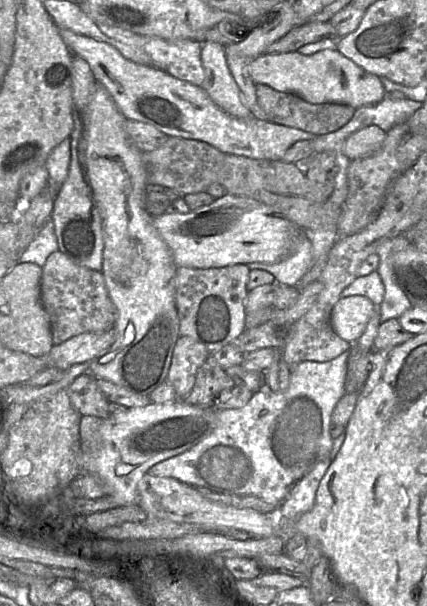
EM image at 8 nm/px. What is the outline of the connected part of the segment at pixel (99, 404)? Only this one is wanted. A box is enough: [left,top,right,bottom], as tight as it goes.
[67,372,111,418]

